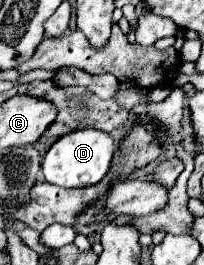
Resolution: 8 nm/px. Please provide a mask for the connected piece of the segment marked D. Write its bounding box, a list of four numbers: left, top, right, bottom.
[41,128,115,188]

